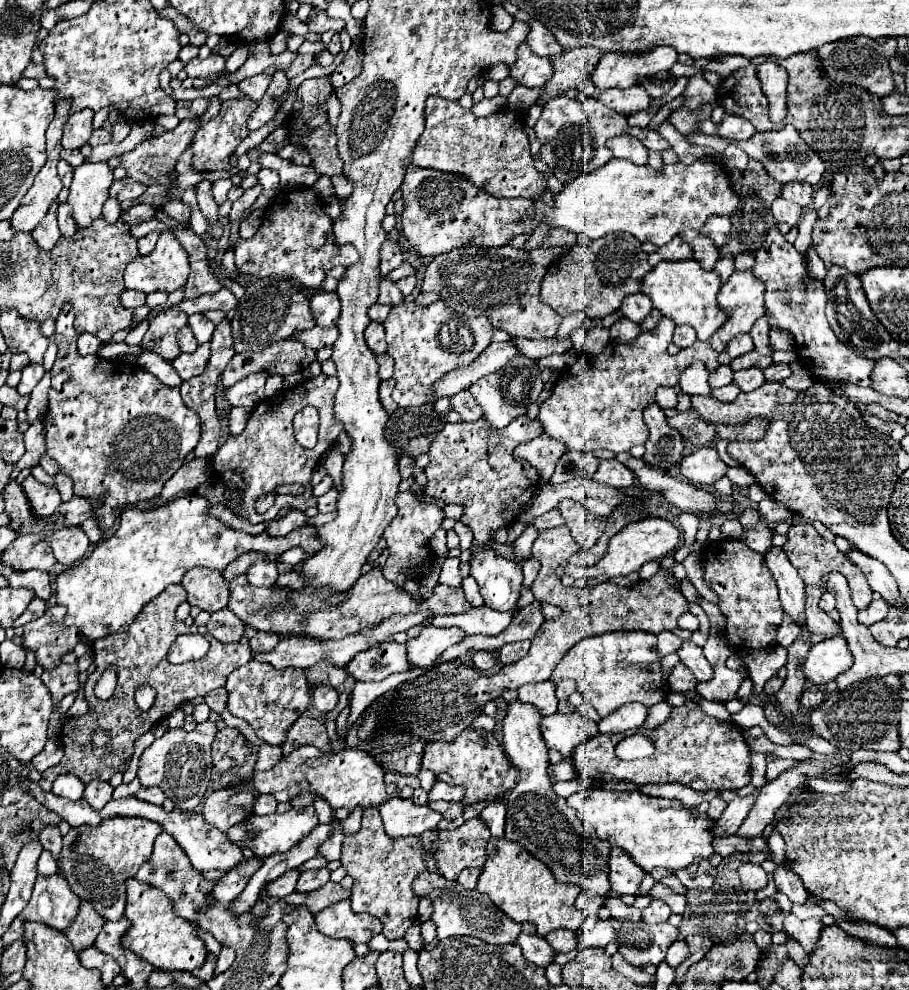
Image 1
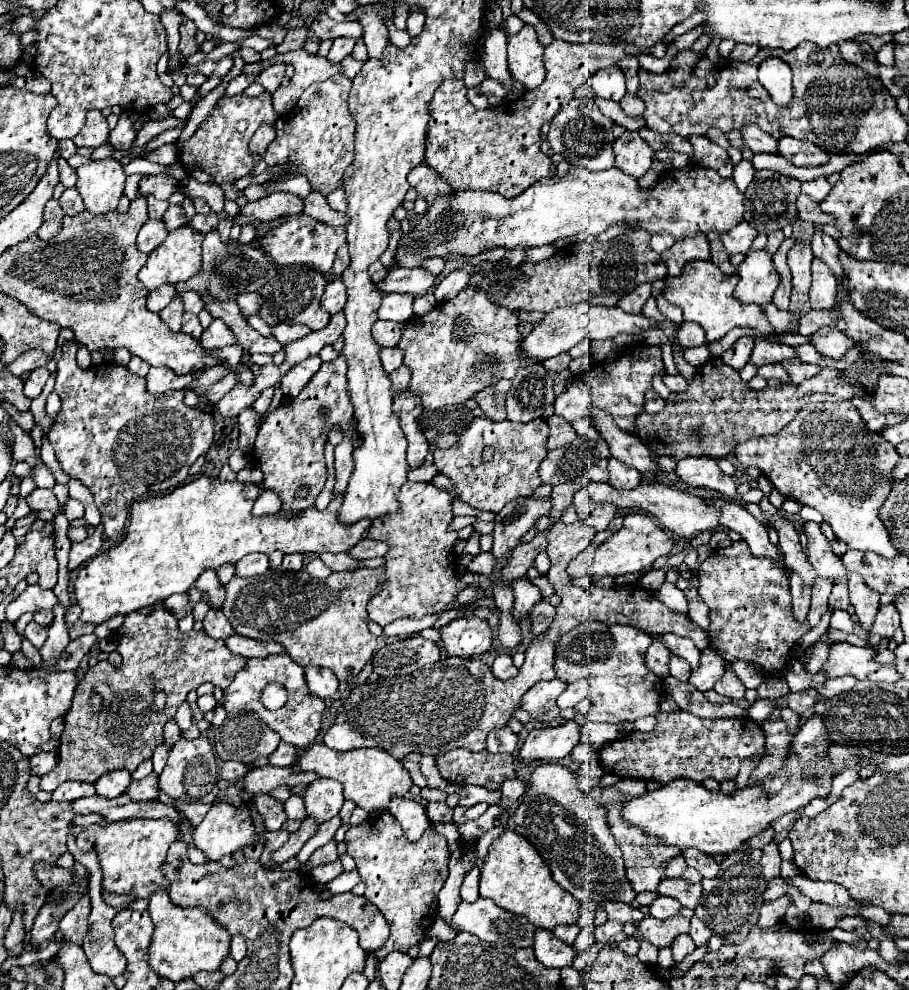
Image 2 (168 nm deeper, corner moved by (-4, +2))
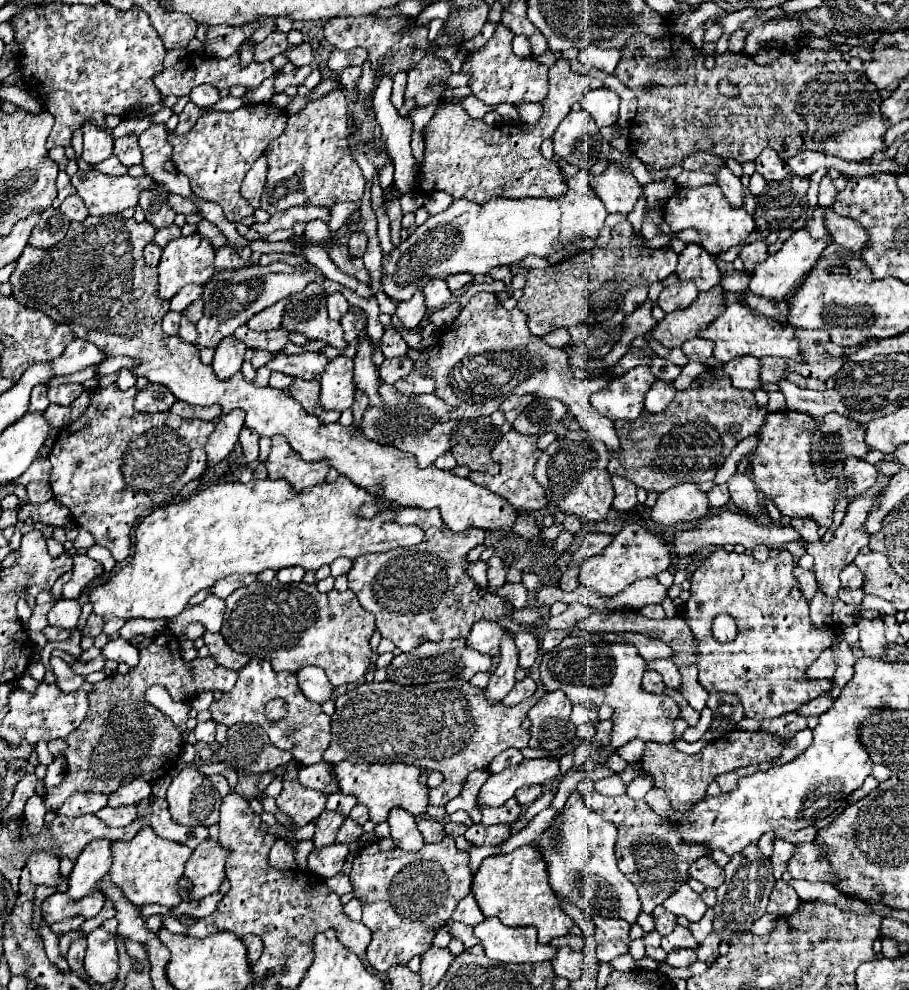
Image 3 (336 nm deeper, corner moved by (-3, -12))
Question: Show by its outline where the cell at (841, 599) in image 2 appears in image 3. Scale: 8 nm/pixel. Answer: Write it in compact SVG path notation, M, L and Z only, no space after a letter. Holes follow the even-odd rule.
M850 564L848 568L844 568L842 570L842 574L840 574L840 582L842 582L842 588L846 588L846 590L856 590L856 588L862 588L862 576L860 576L860 572L858 572L858 568L854 566L854 564Z

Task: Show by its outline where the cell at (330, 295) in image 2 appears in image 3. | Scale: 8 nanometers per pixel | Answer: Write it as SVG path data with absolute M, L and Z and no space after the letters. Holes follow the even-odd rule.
M332 294L328 296L328 316L330 320L340 320L348 312L348 300L342 294Z

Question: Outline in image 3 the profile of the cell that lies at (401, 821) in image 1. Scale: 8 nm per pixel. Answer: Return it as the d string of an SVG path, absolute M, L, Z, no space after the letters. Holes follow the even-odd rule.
M392 808L388 824L390 824L390 836L394 844L398 844L398 848L416 852L424 844L424 838L416 828L416 818L410 812L402 808Z

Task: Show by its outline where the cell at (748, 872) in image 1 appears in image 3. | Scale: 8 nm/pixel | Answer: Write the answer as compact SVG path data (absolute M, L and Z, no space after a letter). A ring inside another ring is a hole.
M784 840L774 842L774 852L770 856L770 862L772 862L772 870L774 870L776 880L780 880L782 874L786 872L788 860L792 856L792 848L794 848L794 844L790 844L790 842L784 842Z

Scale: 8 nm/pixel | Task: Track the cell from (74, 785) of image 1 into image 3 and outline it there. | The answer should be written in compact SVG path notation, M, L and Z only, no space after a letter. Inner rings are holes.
M72 794L58 810L58 814L64 816L84 816L84 814L96 814L100 808L104 808L108 802L108 796L104 794Z

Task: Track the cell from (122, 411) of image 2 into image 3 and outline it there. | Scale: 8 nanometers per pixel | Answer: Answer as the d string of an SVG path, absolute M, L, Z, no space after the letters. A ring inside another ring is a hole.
M114 384L108 386L108 388L96 388L90 392L90 404L88 408L84 410L84 414L80 418L76 418L72 424L68 424L66 428L60 430L54 446L52 446L52 452L50 452L50 464L52 464L52 472L50 472L50 486L52 486L52 492L54 492L54 498L60 500L68 510L70 510L70 516L78 522L78 526L82 526L84 530L88 530L96 544L100 546L106 546L114 560L116 562L122 562L128 558L130 554L130 534L132 534L132 528L136 526L136 522L150 510L158 508L158 506L164 506L164 504L172 504L172 500L178 496L178 492L192 480L200 478L206 470L206 442L208 442L208 436L214 428L214 422L204 422L204 420L184 420L176 414L172 414L170 410L168 412L158 412L158 414L142 414L142 412L136 412L134 410L134 398L136 398L136 388L130 388L130 390L118 390Z

